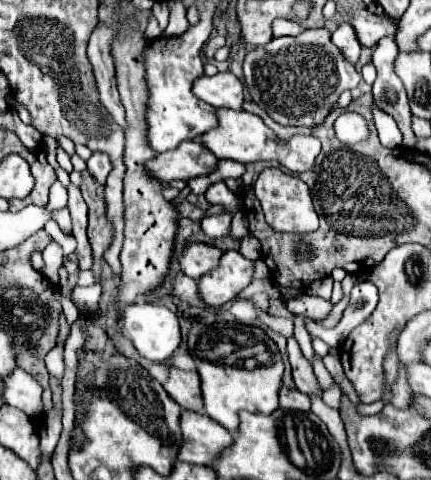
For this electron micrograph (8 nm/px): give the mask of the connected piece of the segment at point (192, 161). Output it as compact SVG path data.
M182 141L176 149L158 153L154 159L146 161L144 167L152 179L168 185L174 179L190 181L194 177L206 175L216 167L216 161L218 159L214 153L200 145L200 141Z

